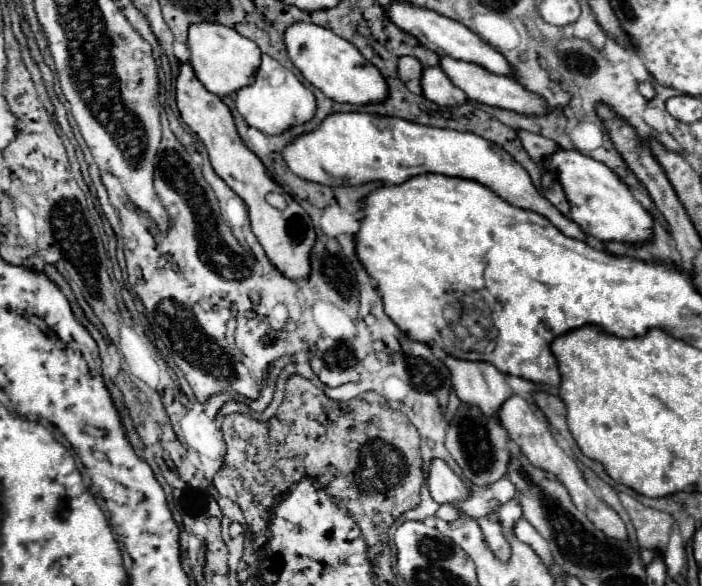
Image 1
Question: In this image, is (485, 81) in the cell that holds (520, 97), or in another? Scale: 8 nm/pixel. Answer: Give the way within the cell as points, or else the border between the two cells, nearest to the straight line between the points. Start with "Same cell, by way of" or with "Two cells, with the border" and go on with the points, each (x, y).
Same cell, by way of (520, 95)

